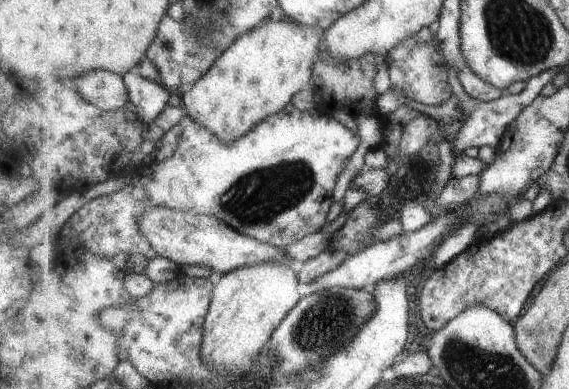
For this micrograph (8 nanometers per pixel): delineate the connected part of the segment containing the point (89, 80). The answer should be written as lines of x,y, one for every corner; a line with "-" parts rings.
92,70
73,80
78,92
101,110
131,109
128,88
123,75

